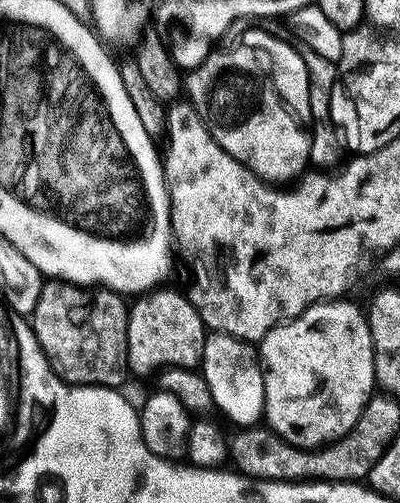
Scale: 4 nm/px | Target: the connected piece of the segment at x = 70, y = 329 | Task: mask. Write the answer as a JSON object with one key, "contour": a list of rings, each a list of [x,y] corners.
{"contour":[[[56,279],[46,280],[42,284],[39,303],[35,303],[35,311],[31,314],[31,328],[45,358],[58,377],[71,385],[121,387],[125,376],[130,376],[131,373],[127,359],[128,322],[129,305],[122,294],[104,287],[86,287]]]}

